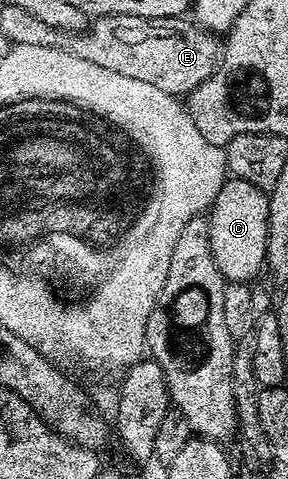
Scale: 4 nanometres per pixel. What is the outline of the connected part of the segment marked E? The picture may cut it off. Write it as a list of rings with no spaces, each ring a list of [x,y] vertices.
[[[99,16],[76,40],[77,55],[95,62],[95,66],[127,74],[127,78],[139,78],[139,82],[159,86],[159,90],[178,98],[194,92],[219,63],[218,37],[197,27],[192,19],[179,16],[154,20],[142,16]]]

